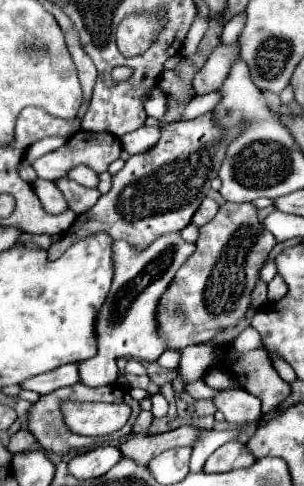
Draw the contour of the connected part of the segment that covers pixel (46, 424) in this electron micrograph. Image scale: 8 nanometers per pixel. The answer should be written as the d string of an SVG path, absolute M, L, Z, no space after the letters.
M76 383L72 387L62 387L62 389L56 389L48 395L42 395L32 407L30 407L30 413L28 413L28 429L32 431L32 435L38 439L38 443L42 445L42 449L46 451L54 451L58 455L62 453L68 453L68 451L74 451L74 449L86 449L86 447L92 447L92 445L102 445L102 443L108 443L108 441L116 441L120 437L126 437L132 433L132 425L134 421L130 419L120 431L112 433L112 435L104 435L104 437L80 437L80 435L74 435L70 433L70 429L66 429L66 425L62 425L62 413L60 413L60 401L64 399L72 399L72 397L98 397L98 399L72 399L72 401L104 401L104 403L114 403L114 401L122 401L122 403L128 403L132 407L132 415L130 417L138 417L138 413L142 411L140 409L140 403L136 399L130 397L130 393L122 391L124 387L120 385L106 385L106 387L98 387L98 389L90 389L82 383Z

